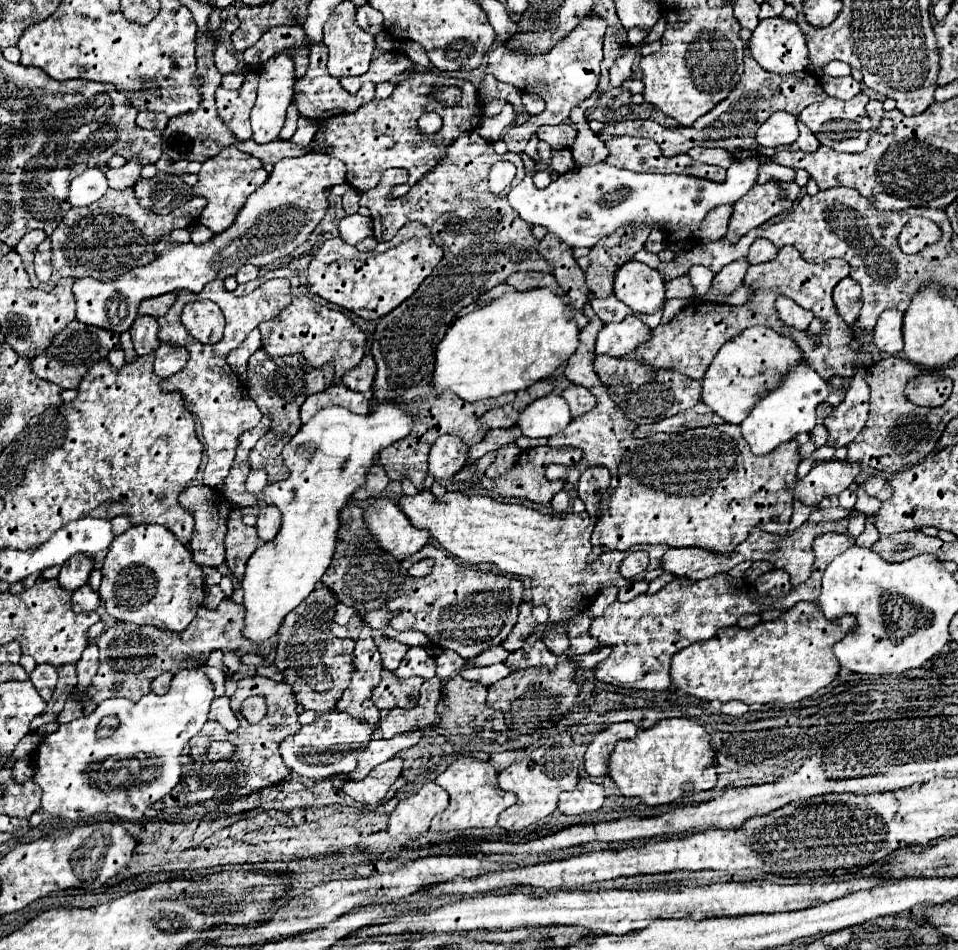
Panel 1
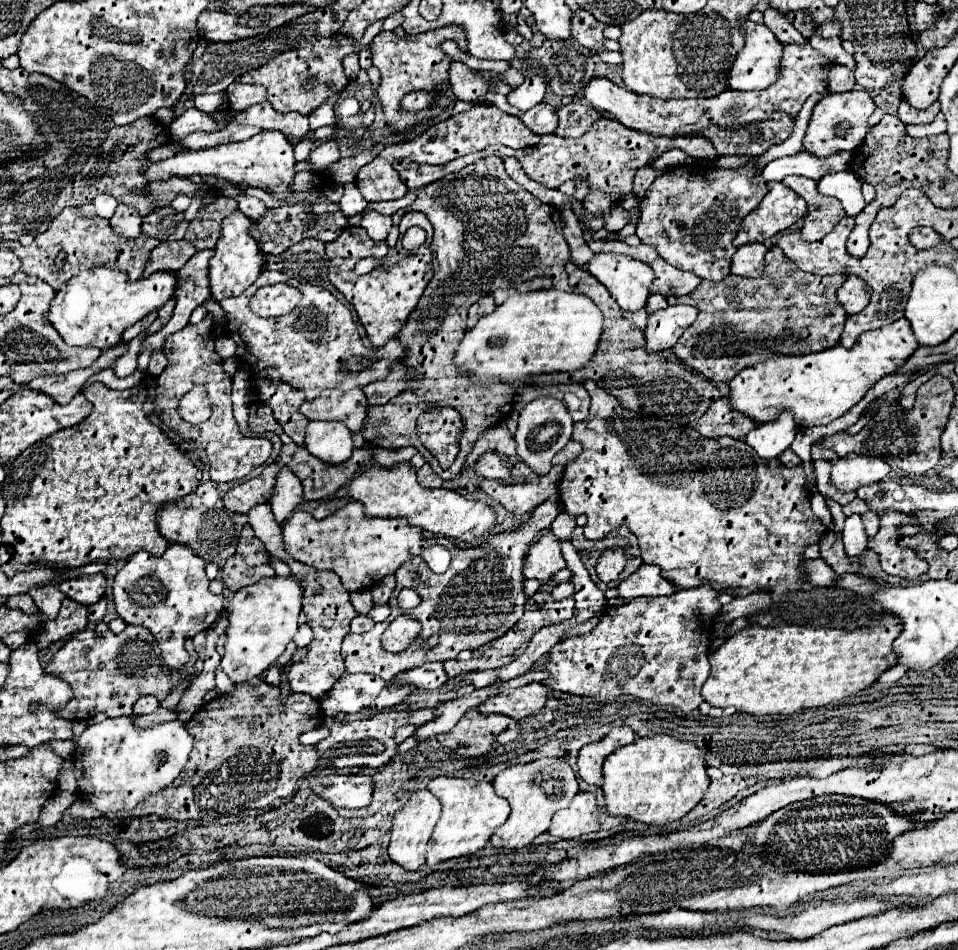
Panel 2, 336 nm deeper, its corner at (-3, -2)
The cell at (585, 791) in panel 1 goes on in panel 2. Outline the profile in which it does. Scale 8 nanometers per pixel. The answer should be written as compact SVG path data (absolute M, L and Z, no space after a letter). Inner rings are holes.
M579 791L569 807L555 813L549 825L549 833L559 839L579 839L587 833L599 831L597 815L599 811L595 795Z

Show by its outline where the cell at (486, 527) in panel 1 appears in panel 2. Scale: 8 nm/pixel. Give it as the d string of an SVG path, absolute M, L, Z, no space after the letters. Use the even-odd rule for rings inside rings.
M395 463L393 467L365 467L349 485L349 497L361 501L367 517L405 517L411 525L423 527L425 531L457 541L481 539L493 525L493 509L477 499L467 499L449 489L425 489L417 483L415 467L405 463Z

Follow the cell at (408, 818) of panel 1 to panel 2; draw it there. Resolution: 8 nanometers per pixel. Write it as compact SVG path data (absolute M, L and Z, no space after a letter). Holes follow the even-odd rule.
M427 789L415 791L411 799L393 817L391 839L387 847L389 859L407 871L417 871L421 865L425 865L425 855L427 855L425 847L427 847L427 841L431 839L437 819L439 819L439 801L435 801L435 795L429 793Z

